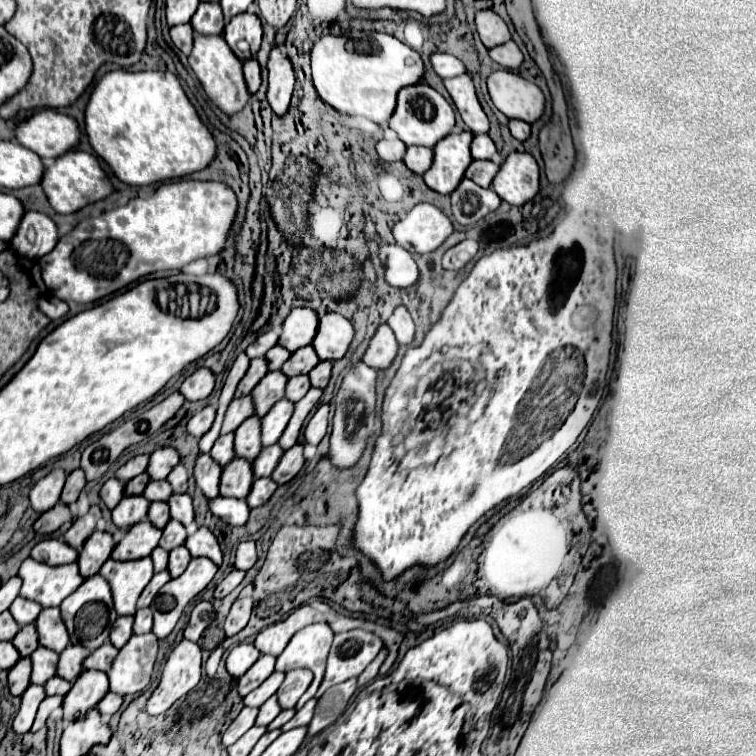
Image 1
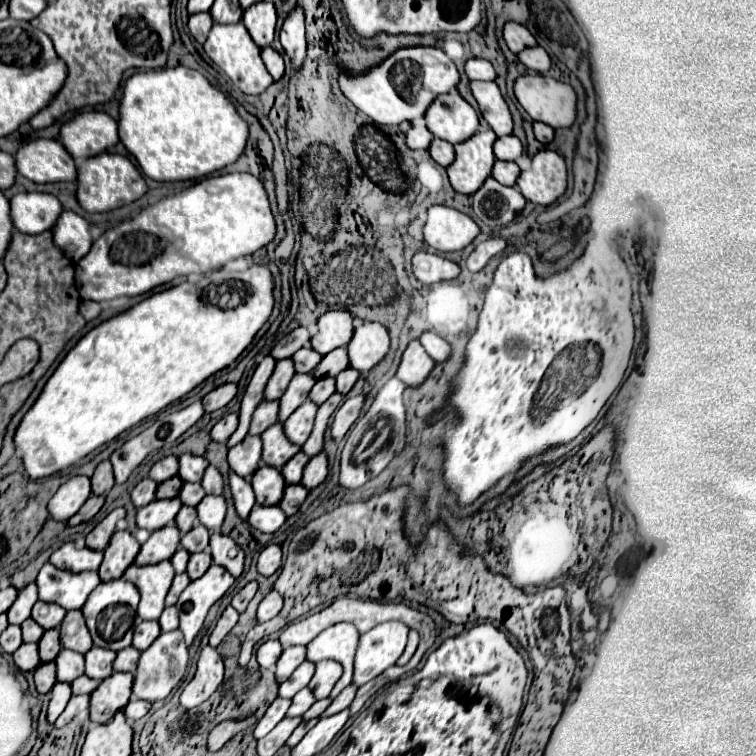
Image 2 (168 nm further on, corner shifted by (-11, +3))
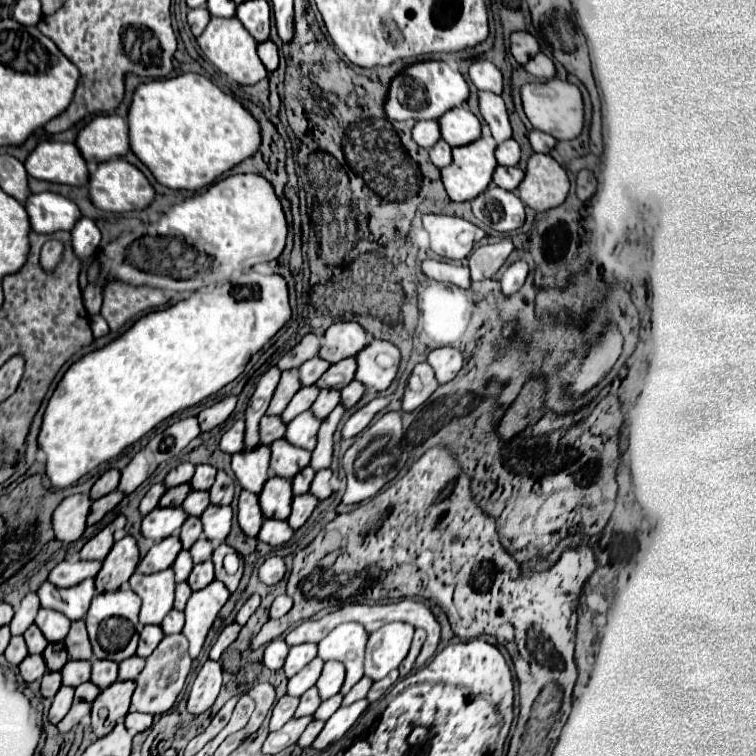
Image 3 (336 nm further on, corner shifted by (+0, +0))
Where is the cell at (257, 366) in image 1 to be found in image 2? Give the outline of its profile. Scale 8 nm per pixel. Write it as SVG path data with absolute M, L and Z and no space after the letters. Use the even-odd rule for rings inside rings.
M288 358L288 360L280 360L276 364L276 372L272 374L272 380L268 382L268 388L266 388L266 400L280 400L282 394L286 392L292 376L296 374L294 370L294 362Z

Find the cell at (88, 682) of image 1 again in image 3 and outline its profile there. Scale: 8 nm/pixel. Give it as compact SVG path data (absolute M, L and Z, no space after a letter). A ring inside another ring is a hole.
M117 681L113 687L101 691L91 707L91 729L97 737L107 735L119 717L129 711L129 701L135 689L135 681Z

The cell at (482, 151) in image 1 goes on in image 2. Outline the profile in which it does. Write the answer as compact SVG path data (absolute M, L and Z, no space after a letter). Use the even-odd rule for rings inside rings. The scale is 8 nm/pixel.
M514 134L498 138L494 144L494 152L498 160L518 160L522 156L522 150L524 148L520 146L520 140Z

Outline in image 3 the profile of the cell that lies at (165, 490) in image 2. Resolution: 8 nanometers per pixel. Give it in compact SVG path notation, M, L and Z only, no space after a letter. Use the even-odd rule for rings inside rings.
M183 483L183 485L167 489L165 497L161 497L161 507L179 507L179 503L181 503L181 499L185 499L187 491L191 491L189 483Z

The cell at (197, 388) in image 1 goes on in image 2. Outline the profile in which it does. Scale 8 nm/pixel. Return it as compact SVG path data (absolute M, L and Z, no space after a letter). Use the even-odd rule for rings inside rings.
M224 384L224 386L212 390L210 394L206 394L206 396L202 398L204 410L210 414L210 412L214 412L214 410L224 408L230 400L234 400L236 392L238 392L238 386L236 386L236 384Z

